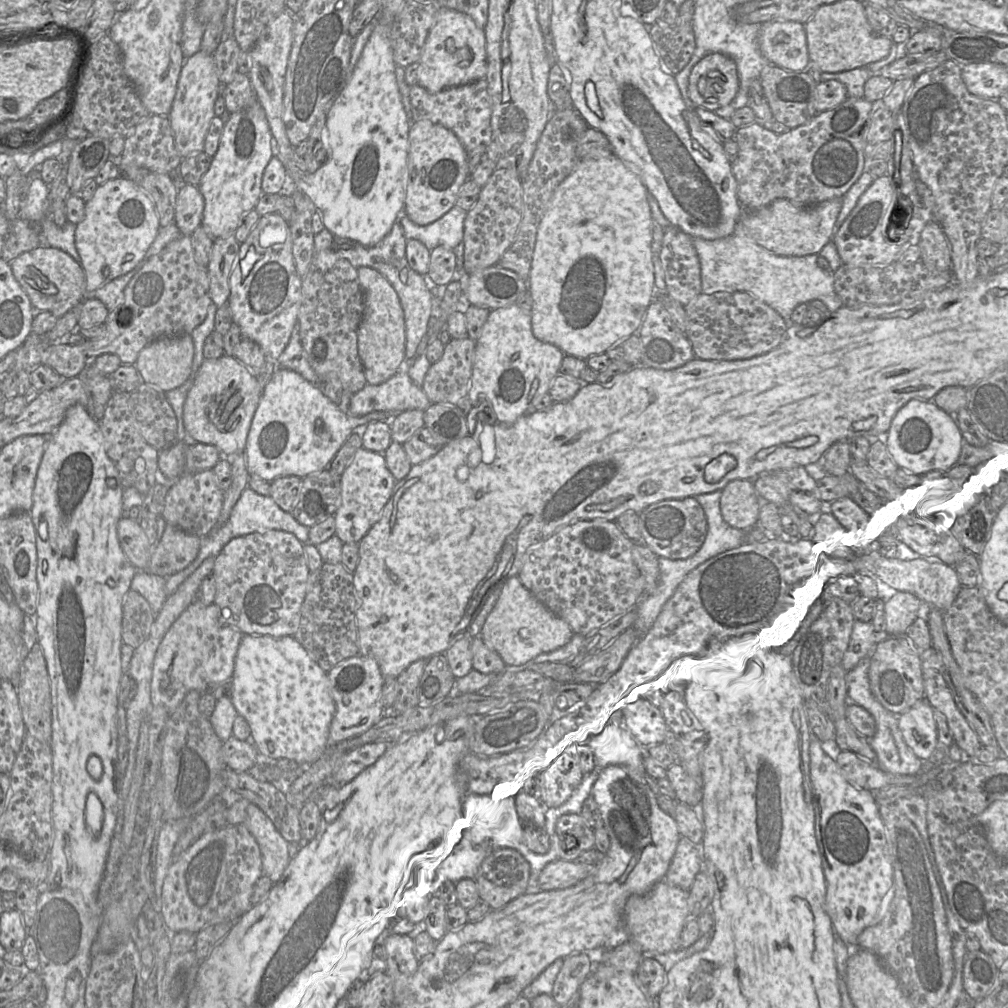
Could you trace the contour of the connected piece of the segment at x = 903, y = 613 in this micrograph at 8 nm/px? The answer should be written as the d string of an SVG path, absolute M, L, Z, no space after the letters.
M898 591L884 603L884 621L880 631L887 633L905 633L907 626L915 615L920 613L924 603L916 595L906 591Z

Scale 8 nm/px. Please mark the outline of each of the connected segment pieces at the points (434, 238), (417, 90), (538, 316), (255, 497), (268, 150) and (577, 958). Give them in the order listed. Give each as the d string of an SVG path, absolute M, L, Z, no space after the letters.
M454 206L436 221L420 226L413 223L402 212L396 222L402 227L405 238L415 239L423 243L429 250L438 246L452 249L456 256L456 274L460 275L463 269L463 231L467 211Z
M485 79L463 86L445 88L431 93L420 85L413 85L409 91L411 105L411 122L429 120L451 130L469 155L477 147L491 143L492 100L488 93L488 83Z
M614 153L601 158L580 159L573 172L560 183L541 217L527 280L527 289L532 297L530 313L532 333L535 338L555 345L565 355L587 360L592 355L604 353L613 344L640 330L646 310L656 295L651 250L653 219L647 191L639 176L628 169Z
M247 487L233 506L227 521L217 526L216 529L212 530L205 537L202 537L201 548L196 559L202 559L201 565L206 558L217 556L233 538L254 532L283 530L294 534L300 542L306 543L309 542L309 529L307 526L299 523L292 513L282 510L271 496L263 496Z
M255 103L231 113L224 124L218 150L198 185L205 202L202 224L214 239L234 234L241 217L255 208L263 194L264 169L273 156L272 135L261 105Z
M575 952L563 960L563 965L555 979L551 996L556 1003L564 1006L593 972L593 962L588 952Z

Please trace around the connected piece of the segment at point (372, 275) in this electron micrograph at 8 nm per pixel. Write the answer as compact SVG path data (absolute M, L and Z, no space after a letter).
M359 267L358 279L364 293L364 311L357 330L358 353L368 384L388 380L405 356L405 321L399 296L390 282L377 270Z

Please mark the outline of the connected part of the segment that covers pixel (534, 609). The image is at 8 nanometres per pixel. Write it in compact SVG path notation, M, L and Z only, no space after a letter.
M515 575L503 582L498 601L483 626L481 637L488 647L498 653L506 666L522 666L540 654L563 647L573 635L570 626L541 603Z

